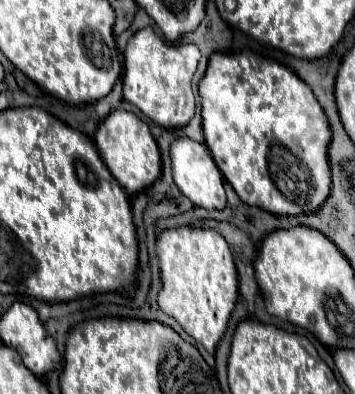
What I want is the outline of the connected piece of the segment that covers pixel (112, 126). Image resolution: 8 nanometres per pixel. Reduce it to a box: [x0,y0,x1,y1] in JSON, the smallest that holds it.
[94,111,160,195]

